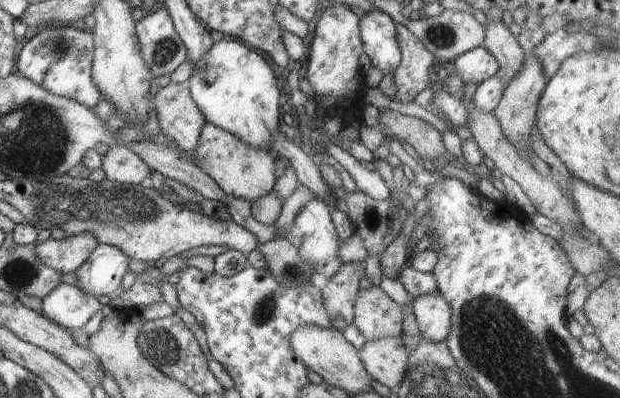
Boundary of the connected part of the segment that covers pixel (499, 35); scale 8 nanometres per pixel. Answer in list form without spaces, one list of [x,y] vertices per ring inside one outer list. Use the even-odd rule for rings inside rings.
[[[482,18],[482,22],[485,28],[484,47],[497,59],[499,71],[496,75],[507,87],[511,79],[517,77],[515,73],[521,71],[525,51],[520,46],[520,39],[509,31],[509,27],[503,21]]]

